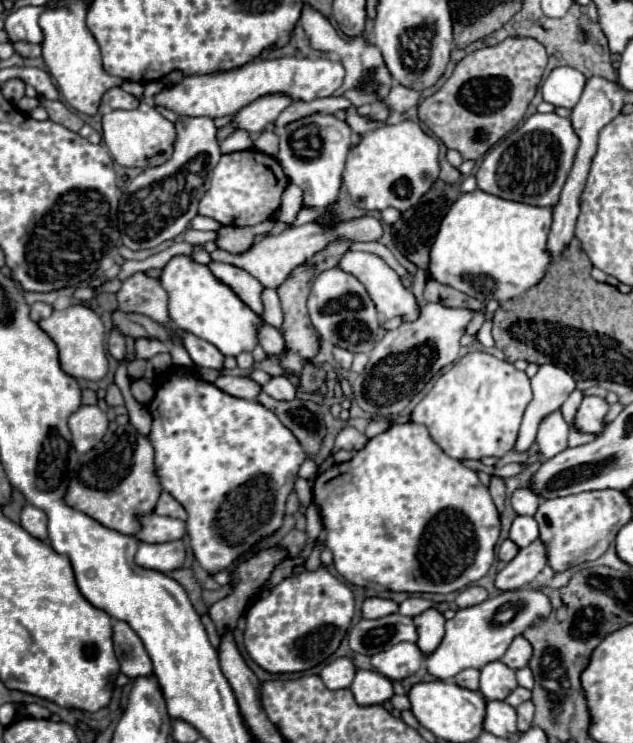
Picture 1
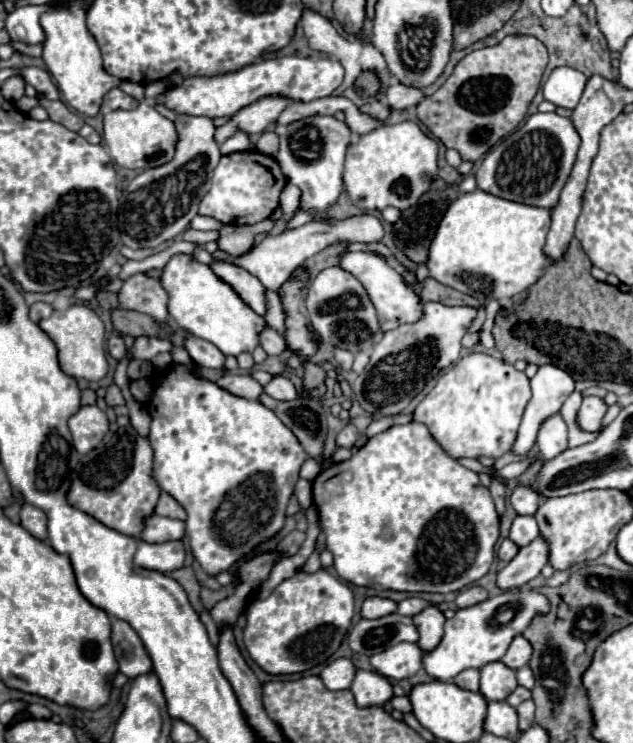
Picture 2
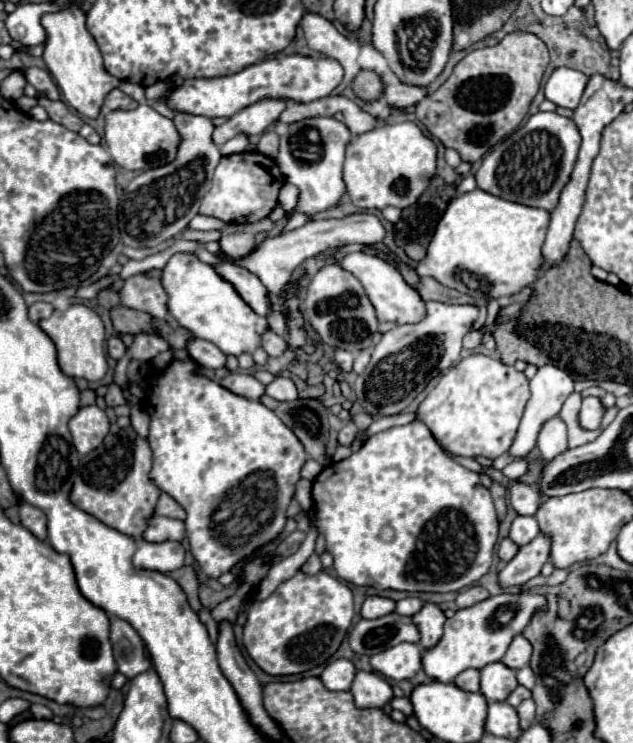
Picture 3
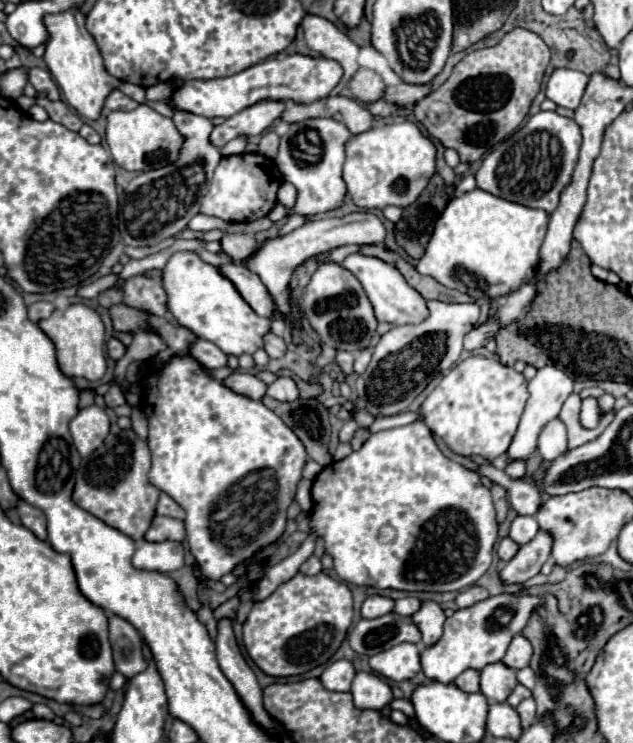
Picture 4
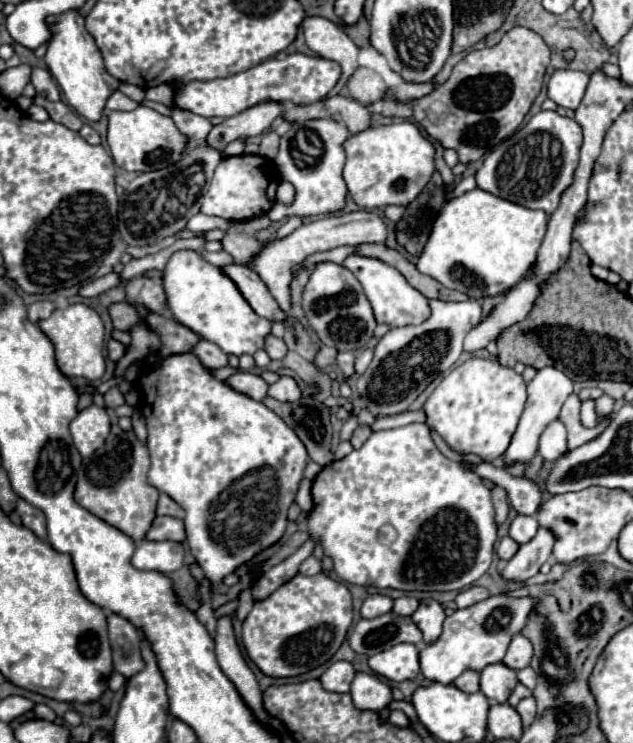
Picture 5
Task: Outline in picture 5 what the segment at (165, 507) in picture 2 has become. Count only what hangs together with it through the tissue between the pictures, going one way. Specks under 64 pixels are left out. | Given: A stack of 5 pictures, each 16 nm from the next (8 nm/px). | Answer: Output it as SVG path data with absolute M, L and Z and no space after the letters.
M160 494L160 500L158 500L158 510L156 510L158 516L174 516L174 518L184 518L184 510L170 498L170 496L164 496Z

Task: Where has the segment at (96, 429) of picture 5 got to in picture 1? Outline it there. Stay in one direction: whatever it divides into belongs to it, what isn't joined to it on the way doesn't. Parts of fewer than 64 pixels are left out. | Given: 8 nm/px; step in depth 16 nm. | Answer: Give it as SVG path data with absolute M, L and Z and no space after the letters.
M80 406L68 420L72 432L72 444L80 454L92 450L108 430L108 418L98 406Z

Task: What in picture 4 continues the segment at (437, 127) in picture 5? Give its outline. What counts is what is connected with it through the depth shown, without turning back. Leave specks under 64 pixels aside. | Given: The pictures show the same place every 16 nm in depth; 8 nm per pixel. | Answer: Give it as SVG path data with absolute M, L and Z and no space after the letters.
M514 28L508 34L504 34L504 38L496 46L472 50L470 54L466 54L454 66L450 78L440 88L424 96L422 100L414 102L414 116L428 130L432 138L442 142L444 148L454 148L460 156L460 162L476 162L494 144L512 136L512 132L516 132L516 128L522 124L524 116L530 110L532 100L540 92L548 64L550 64L550 50L544 44L544 40L534 32L528 32L524 28Z

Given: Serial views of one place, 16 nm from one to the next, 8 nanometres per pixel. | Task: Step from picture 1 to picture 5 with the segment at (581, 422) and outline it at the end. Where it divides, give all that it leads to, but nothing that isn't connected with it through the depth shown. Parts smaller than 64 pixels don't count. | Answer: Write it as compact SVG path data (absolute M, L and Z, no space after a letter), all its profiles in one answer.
M594 400L582 402L582 426L594 428L596 426L596 410L594 410Z

